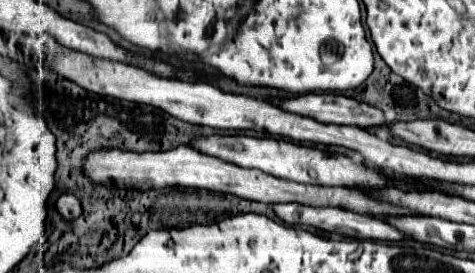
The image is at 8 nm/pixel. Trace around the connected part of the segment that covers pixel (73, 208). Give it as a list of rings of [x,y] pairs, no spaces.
[[[64,193],[58,197],[56,201],[56,209],[60,211],[60,215],[66,219],[66,221],[74,221],[82,215],[82,207],[80,207],[80,201],[70,195],[70,193]]]

